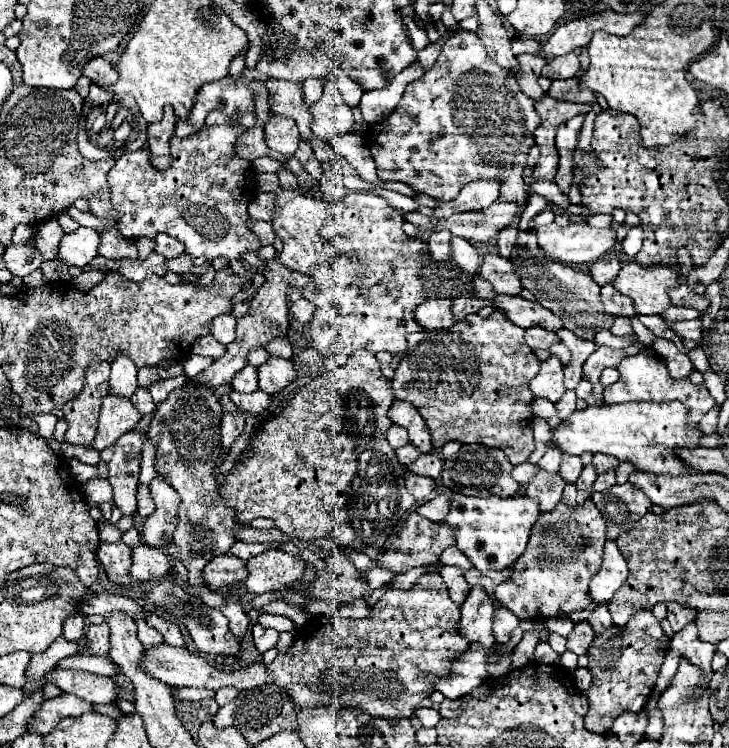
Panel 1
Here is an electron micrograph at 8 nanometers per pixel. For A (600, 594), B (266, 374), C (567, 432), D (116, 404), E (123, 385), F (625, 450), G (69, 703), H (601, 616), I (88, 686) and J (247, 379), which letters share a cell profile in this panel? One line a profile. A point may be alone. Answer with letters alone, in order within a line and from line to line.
A
B
C F
D
E
G
H
I
J

